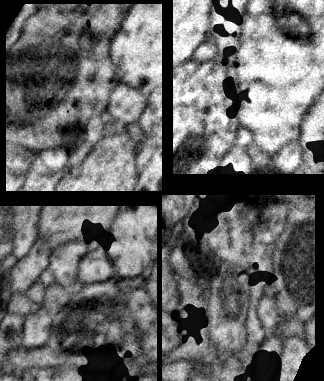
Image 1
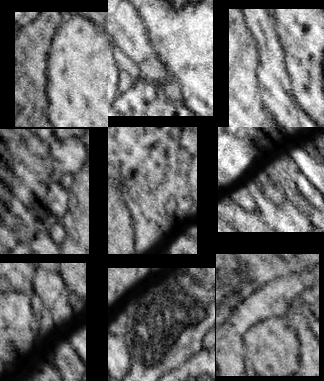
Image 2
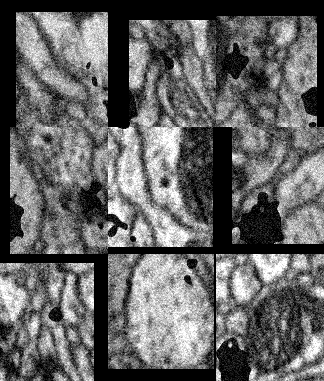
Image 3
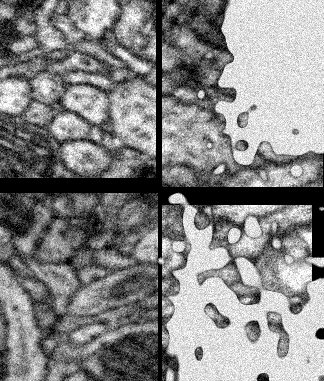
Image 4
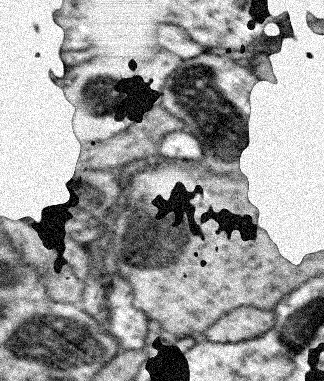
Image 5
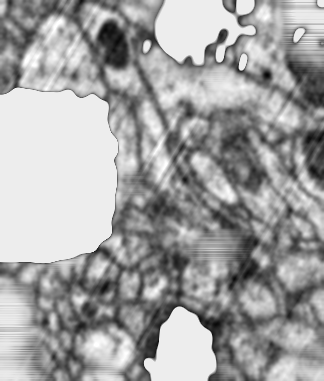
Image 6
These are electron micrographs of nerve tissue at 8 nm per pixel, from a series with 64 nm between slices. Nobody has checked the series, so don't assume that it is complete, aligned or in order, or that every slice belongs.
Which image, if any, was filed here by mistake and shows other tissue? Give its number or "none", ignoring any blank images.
5

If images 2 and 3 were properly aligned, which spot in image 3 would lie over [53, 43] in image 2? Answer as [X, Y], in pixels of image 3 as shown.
[135, 263]

